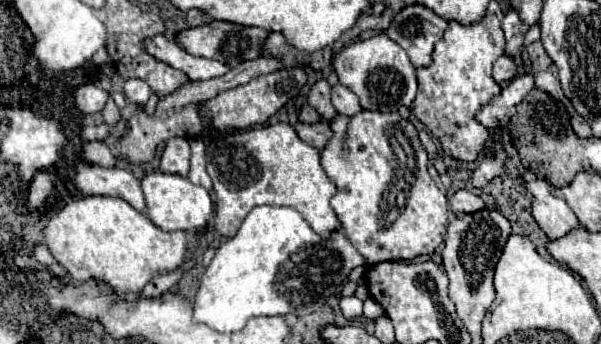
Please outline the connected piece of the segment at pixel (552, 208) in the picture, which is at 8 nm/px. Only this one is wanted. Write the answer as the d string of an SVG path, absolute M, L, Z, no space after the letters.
M518 177L518 183L522 183L532 195L532 217L548 235L548 239L560 239L570 229L580 225L574 211L566 205L564 199L552 195L550 185L544 179L526 183L522 177Z

